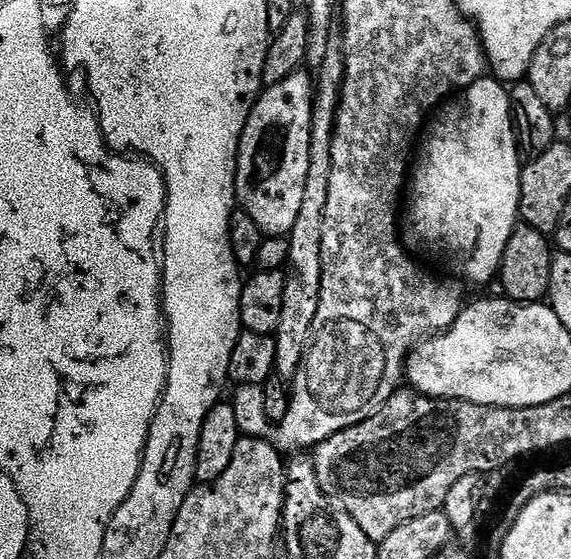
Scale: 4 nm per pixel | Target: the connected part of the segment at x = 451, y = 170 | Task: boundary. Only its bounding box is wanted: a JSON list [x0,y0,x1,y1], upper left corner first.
[408,77,523,282]

